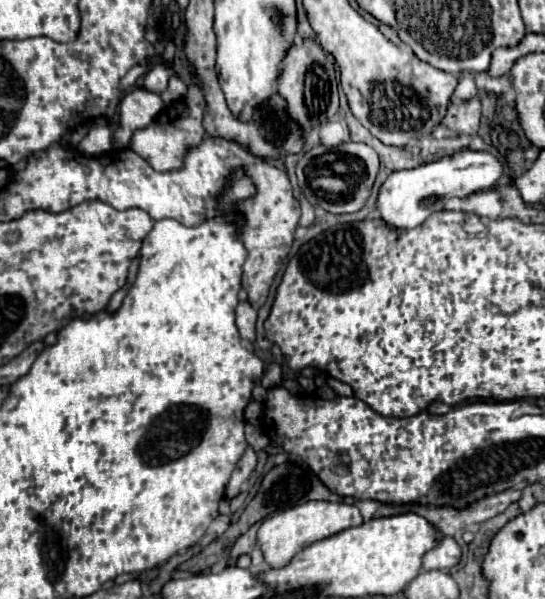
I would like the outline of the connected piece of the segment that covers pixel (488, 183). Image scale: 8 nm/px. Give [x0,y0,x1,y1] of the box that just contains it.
[378,149,504,227]

